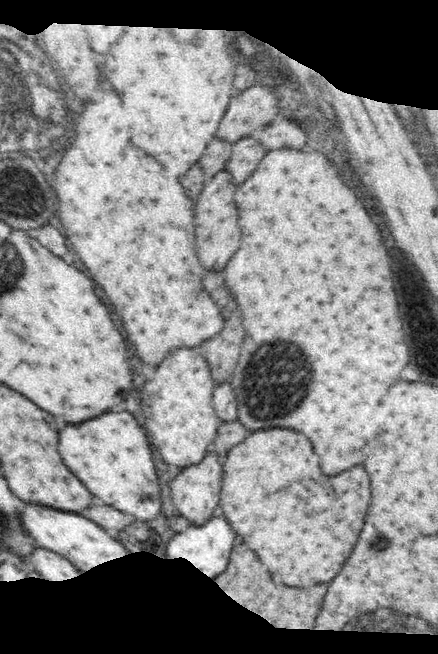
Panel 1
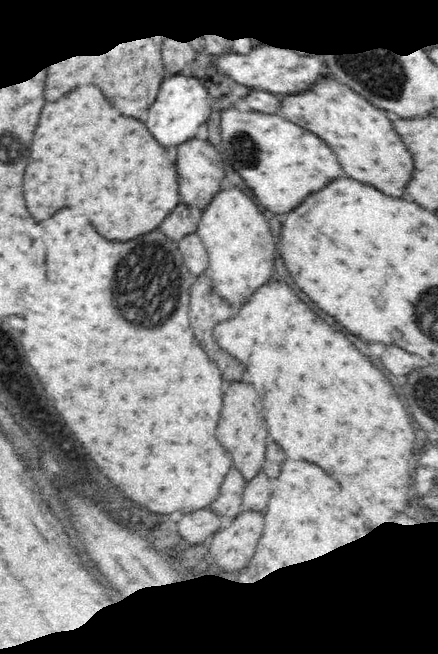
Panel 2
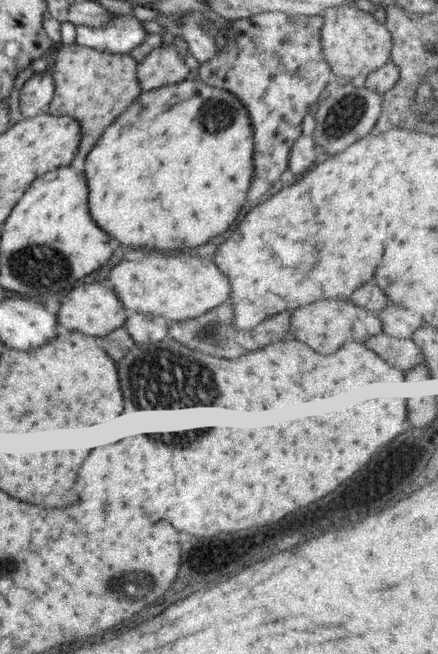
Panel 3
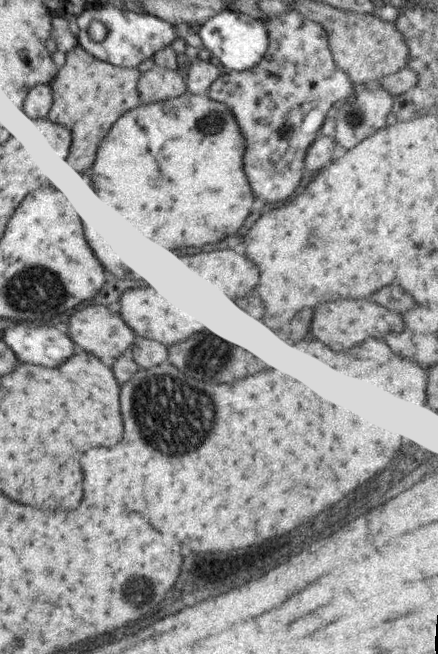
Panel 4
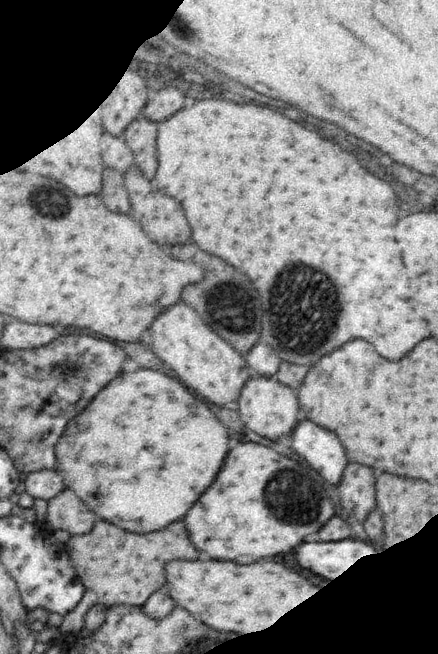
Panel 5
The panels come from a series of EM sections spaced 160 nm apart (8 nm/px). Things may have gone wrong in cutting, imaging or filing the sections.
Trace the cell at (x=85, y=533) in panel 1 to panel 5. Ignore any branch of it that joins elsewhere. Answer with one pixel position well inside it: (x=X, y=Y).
(x=343, y=561)

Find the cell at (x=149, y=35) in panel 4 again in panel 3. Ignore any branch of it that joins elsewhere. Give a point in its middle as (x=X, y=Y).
(x=124, y=34)

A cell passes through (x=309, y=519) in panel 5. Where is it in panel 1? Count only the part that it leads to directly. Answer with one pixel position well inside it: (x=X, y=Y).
(x=112, y=454)

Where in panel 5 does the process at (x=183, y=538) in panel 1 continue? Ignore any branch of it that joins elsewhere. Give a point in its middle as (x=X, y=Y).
(x=322, y=448)

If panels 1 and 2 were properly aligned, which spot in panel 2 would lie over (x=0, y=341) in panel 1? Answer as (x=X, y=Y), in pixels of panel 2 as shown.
(x=429, y=259)

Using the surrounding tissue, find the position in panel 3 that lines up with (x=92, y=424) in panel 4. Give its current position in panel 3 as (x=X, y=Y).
(x=96, y=407)

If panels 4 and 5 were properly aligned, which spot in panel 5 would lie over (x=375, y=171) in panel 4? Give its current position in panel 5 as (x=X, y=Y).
(x=19, y=286)

